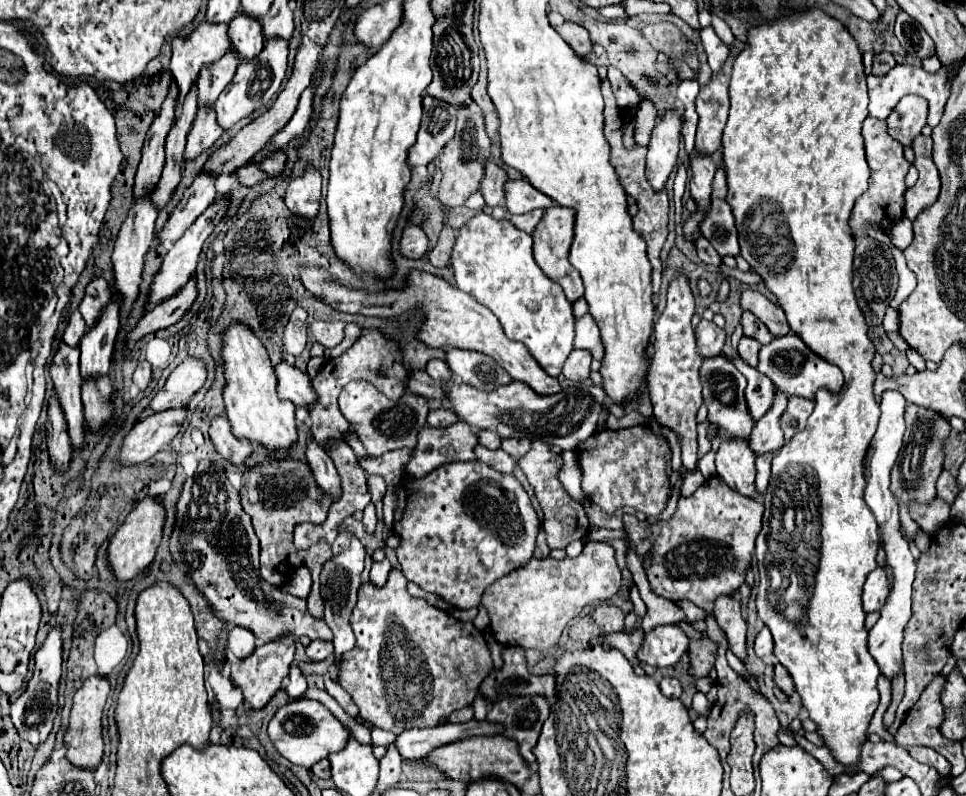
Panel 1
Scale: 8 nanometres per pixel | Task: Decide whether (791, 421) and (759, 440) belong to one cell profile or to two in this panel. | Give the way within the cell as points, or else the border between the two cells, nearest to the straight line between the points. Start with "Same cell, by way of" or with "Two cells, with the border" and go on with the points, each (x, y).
Two cells, with the border (786, 442), (783, 430), (780, 426), (780, 420), (783, 416), (783, 413), (787, 410), (789, 396)

